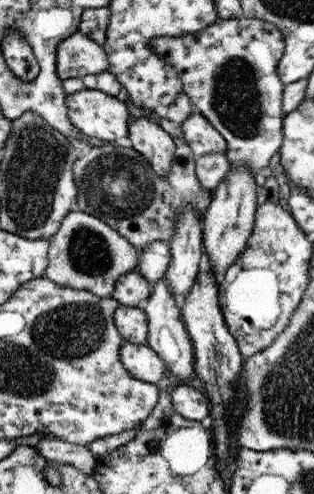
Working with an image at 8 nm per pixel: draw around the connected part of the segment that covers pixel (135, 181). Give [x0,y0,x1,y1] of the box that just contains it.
[75,91,213,251]

